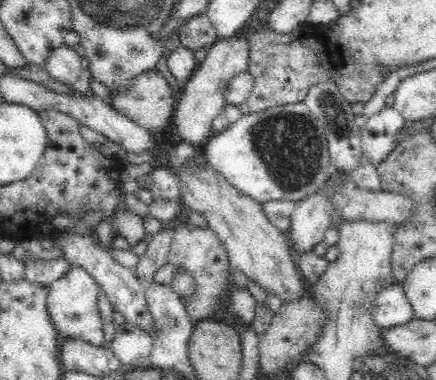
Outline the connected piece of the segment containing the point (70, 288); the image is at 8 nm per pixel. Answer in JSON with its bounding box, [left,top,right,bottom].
[47,265,104,346]

